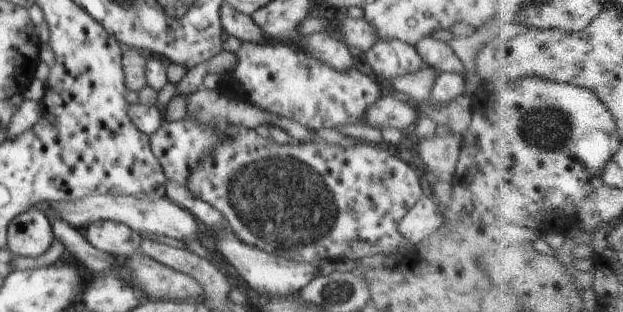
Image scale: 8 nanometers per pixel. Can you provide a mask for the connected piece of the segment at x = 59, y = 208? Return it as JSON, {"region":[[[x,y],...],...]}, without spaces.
{"region":[[[166,194],[156,200],[139,199],[126,195],[98,195],[64,203],[43,202],[34,208],[40,209],[49,220],[51,220],[52,215],[56,215],[58,218],[62,217],[64,220],[67,220],[77,229],[86,229],[89,224],[96,221],[116,221],[128,225],[137,233],[149,232],[158,236],[168,236],[168,238],[174,238],[174,240],[182,240],[186,243],[190,239],[199,240],[202,234],[199,232],[196,218],[192,216],[191,212],[174,204]]]}

